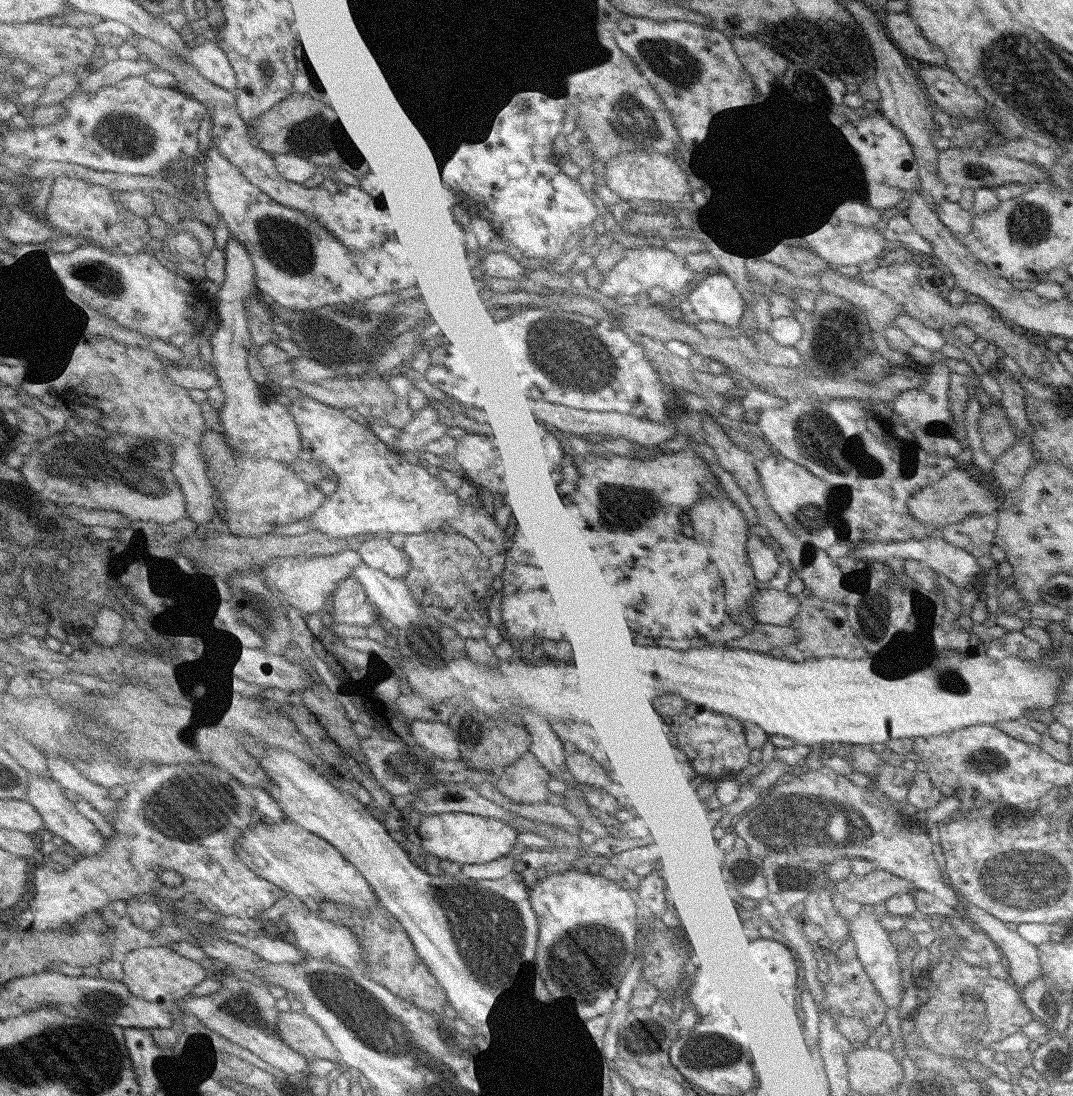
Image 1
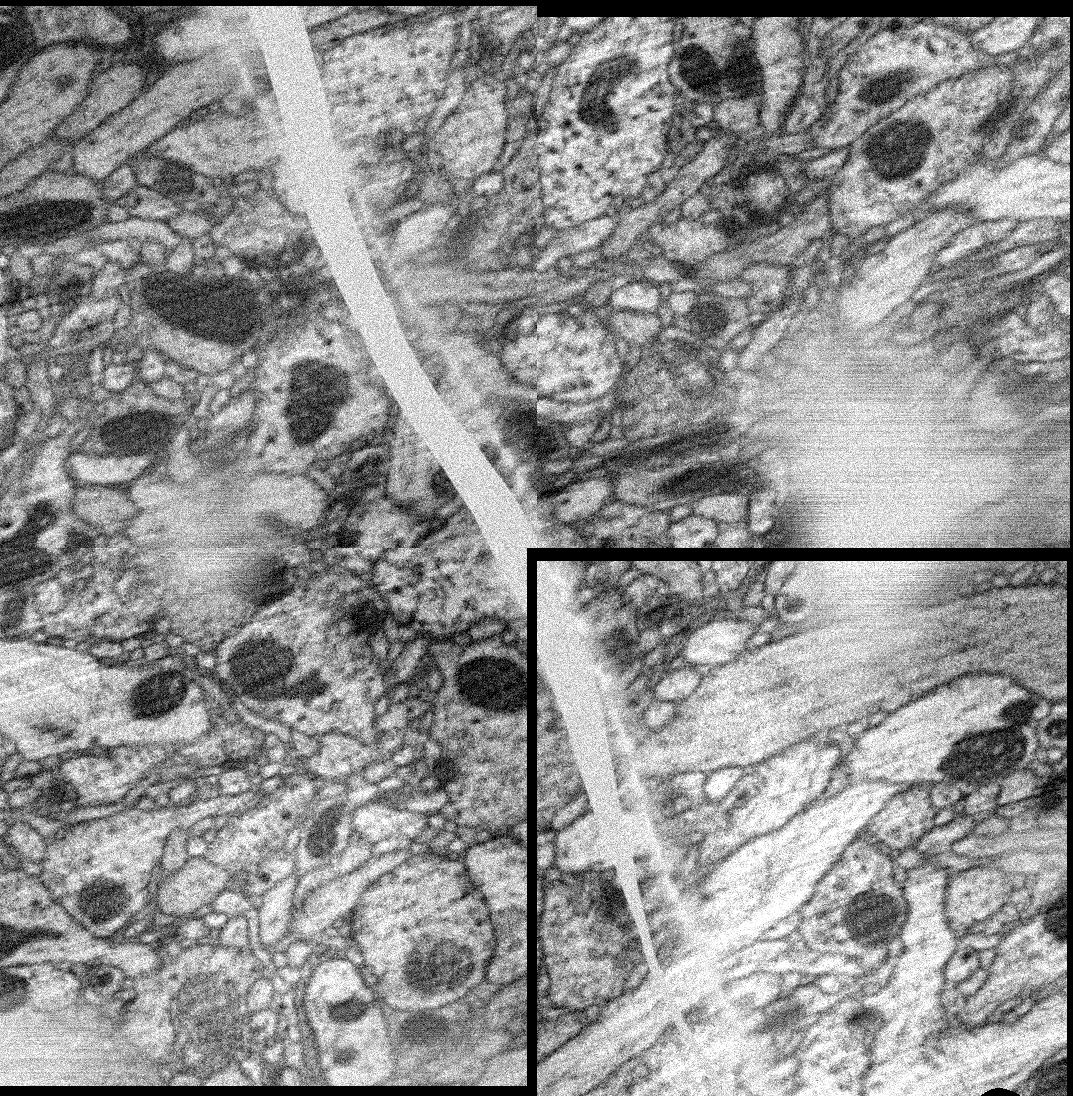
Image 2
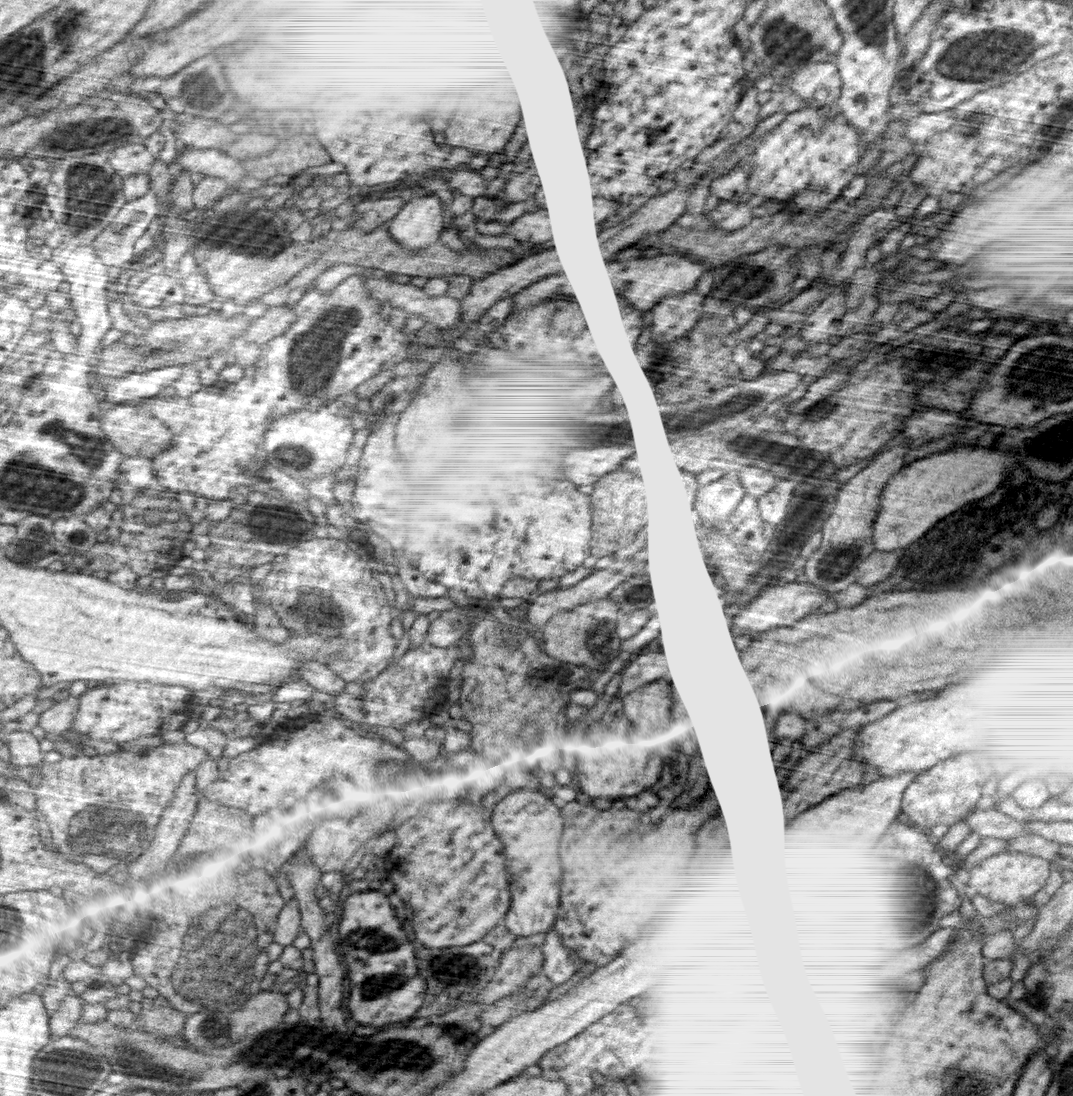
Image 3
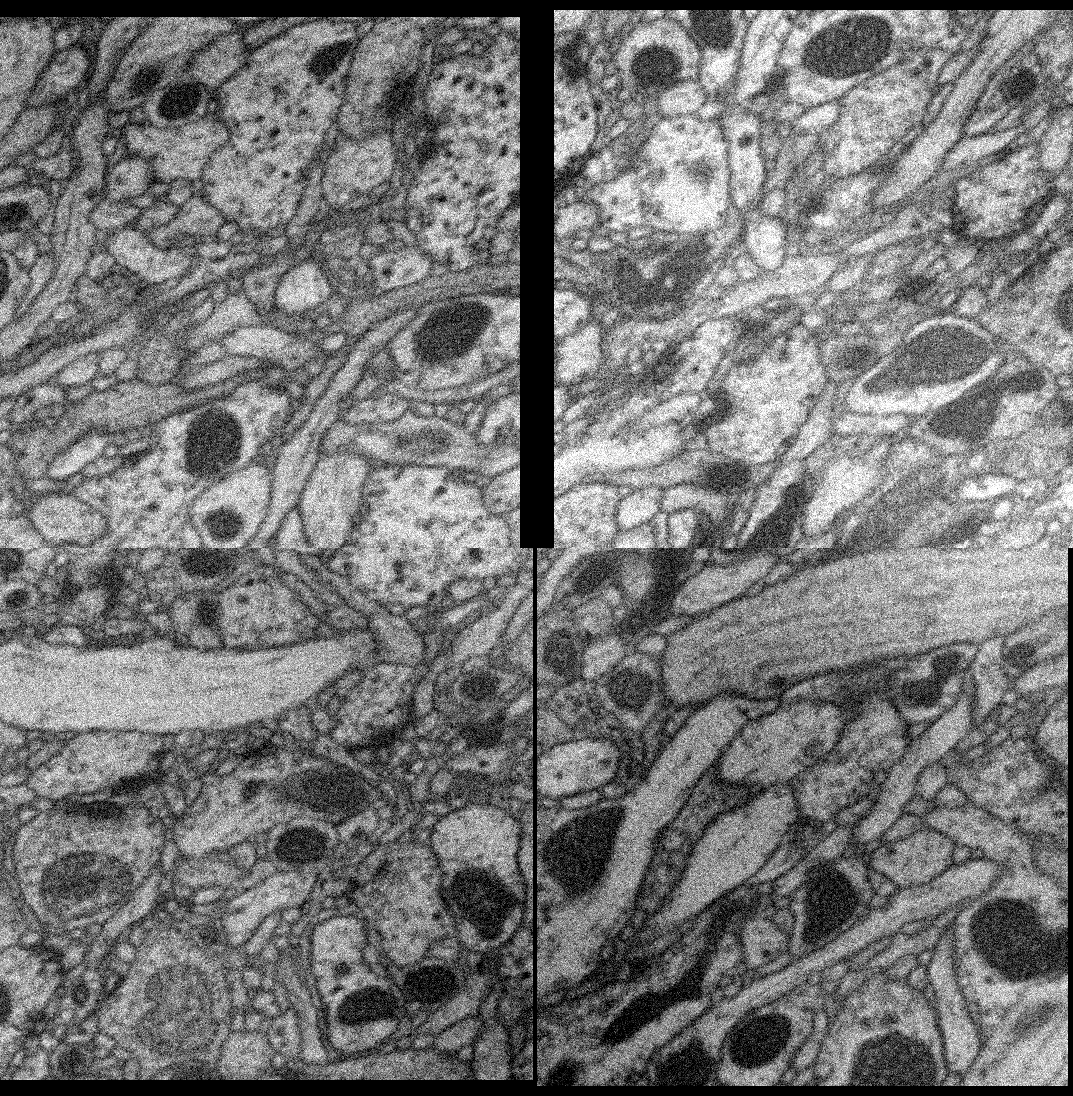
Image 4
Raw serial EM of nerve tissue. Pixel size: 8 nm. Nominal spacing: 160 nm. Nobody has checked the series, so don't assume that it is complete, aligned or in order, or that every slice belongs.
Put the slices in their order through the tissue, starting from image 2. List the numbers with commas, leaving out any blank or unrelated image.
2, 3, 4, 1

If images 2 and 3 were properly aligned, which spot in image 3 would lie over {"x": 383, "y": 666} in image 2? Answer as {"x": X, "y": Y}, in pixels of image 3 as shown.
{"x": 406, "y": 614}

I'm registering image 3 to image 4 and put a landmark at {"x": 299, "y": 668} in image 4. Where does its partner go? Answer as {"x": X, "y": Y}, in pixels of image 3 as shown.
{"x": 354, "y": 642}

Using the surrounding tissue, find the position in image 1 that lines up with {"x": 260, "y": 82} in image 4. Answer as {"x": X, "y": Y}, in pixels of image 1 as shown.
{"x": 732, "y": 74}

